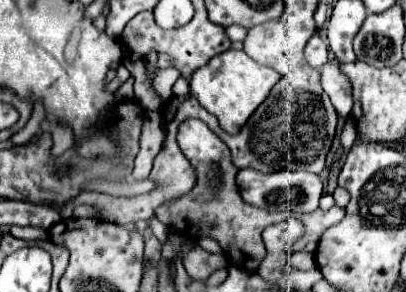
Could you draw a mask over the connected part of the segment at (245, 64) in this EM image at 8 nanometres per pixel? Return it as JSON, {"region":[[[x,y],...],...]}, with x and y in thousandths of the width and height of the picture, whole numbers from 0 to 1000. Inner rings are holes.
{"region":[[[562,168],[547,188],[522,195],[502,229],[483,236],[468,271],[468,318],[493,346],[493,360],[517,380],[557,455],[586,455],[631,366],[660,332],[665,305],[685,284],[690,250],[670,229],[640,223],[601,175]]]}

